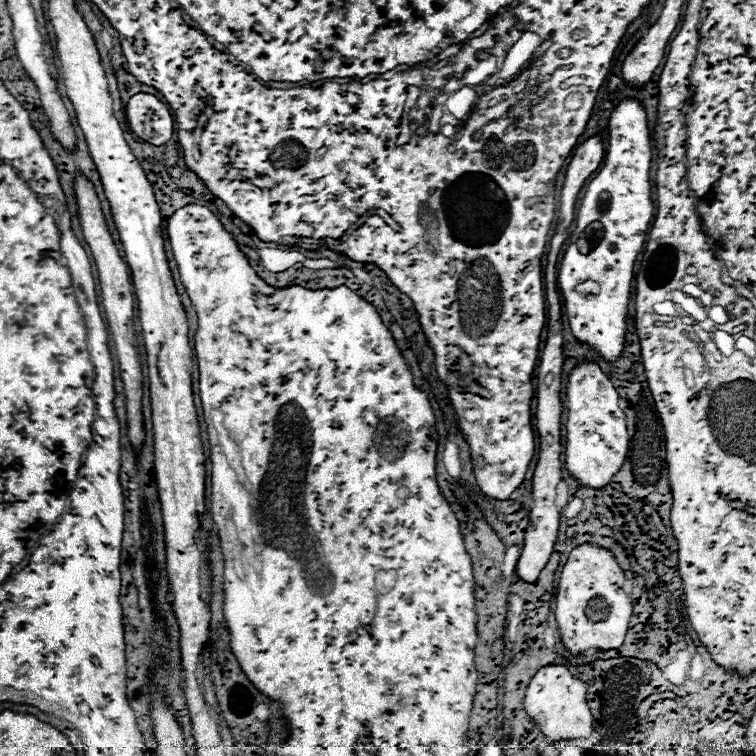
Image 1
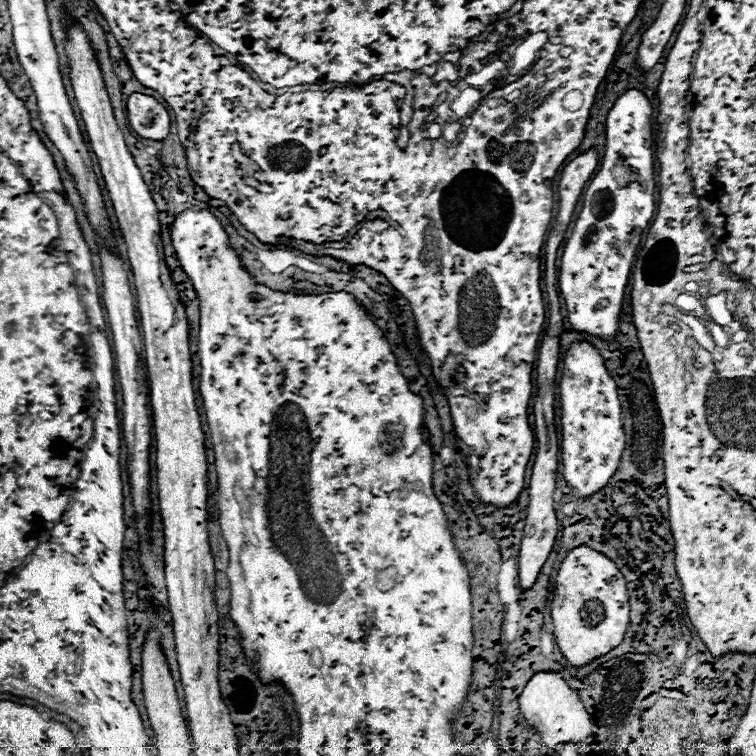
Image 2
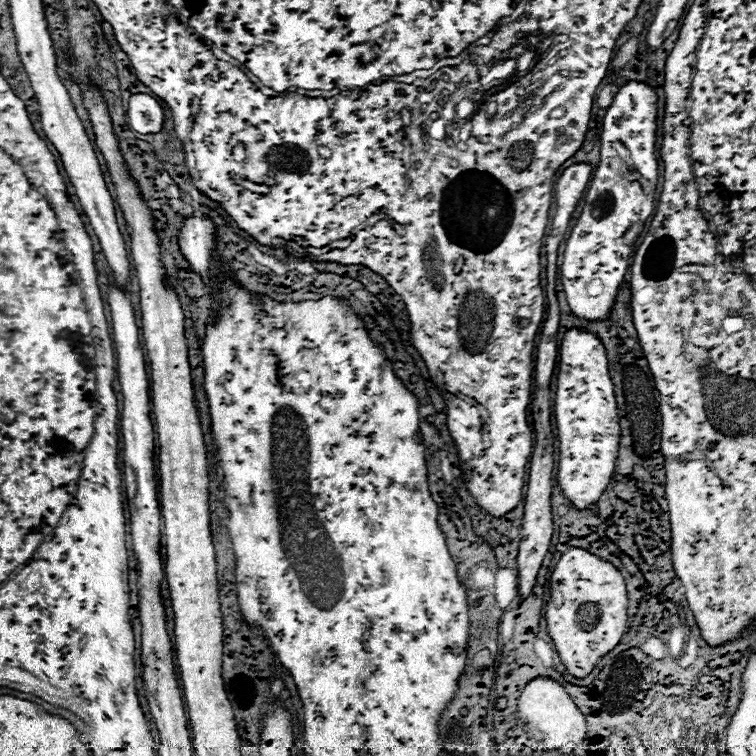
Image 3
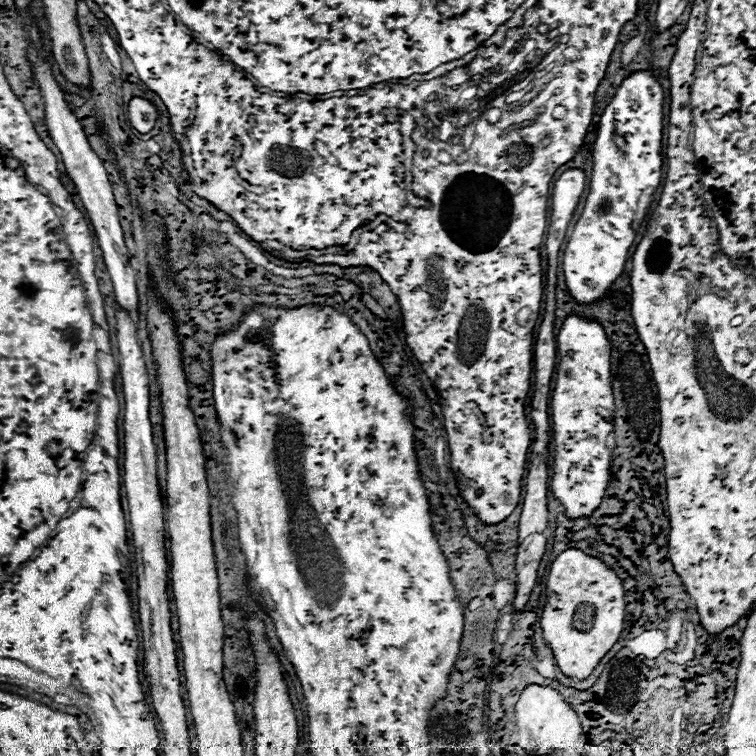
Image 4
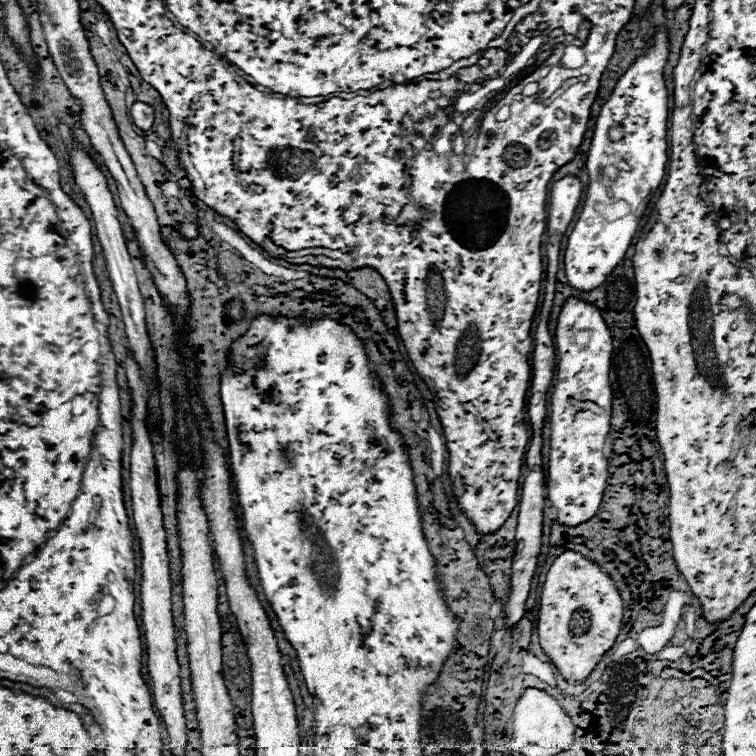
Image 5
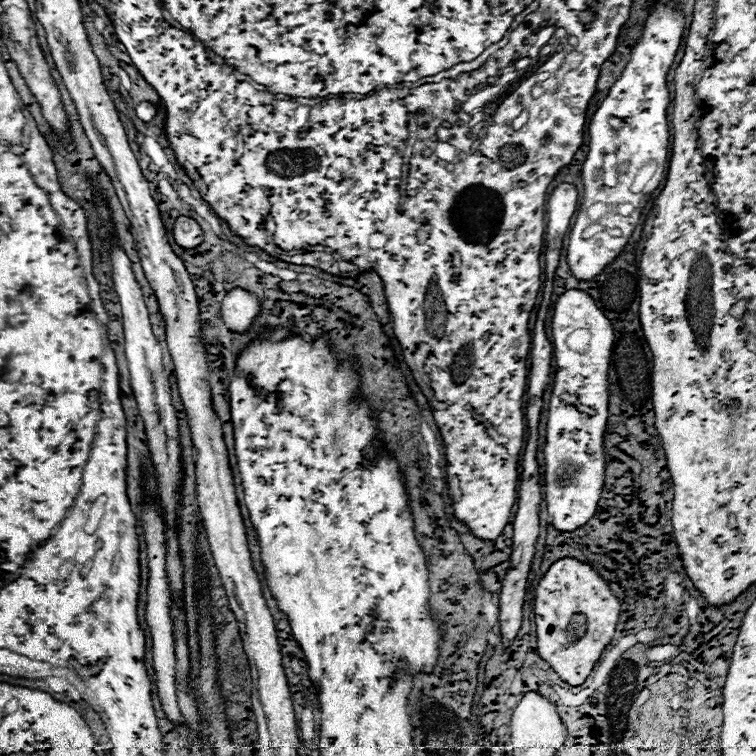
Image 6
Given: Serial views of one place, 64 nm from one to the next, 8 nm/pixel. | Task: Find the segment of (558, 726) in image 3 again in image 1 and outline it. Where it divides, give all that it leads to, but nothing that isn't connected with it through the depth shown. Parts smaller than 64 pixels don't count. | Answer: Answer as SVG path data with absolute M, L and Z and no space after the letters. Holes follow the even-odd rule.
M544 666L530 680L524 696L524 710L540 728L548 742L582 740L592 736L592 714L586 704L586 684L566 670L566 666Z

